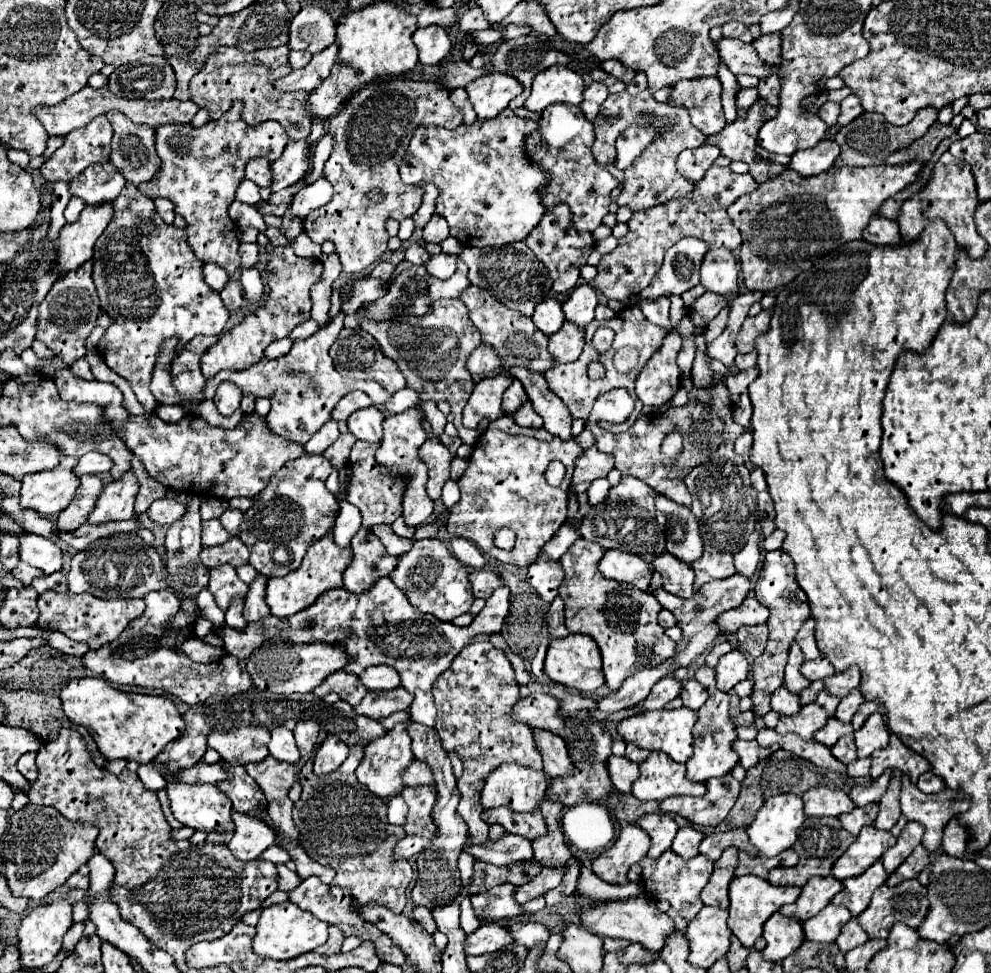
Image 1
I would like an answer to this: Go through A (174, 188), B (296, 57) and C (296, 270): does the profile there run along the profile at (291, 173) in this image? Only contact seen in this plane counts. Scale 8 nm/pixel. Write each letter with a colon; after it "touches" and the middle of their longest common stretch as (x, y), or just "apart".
A: touches (281, 153)
B: apart
C: apart

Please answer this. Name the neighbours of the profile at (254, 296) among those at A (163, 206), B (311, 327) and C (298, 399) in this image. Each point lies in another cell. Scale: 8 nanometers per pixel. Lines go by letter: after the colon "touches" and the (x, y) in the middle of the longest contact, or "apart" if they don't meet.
A: apart
B: apart
C: apart

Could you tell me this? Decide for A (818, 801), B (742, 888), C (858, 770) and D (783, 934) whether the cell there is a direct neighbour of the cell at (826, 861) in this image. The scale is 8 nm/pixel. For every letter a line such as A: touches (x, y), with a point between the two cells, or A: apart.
A: touches (822, 816)
B: touches (782, 885)
C: apart
D: apart

